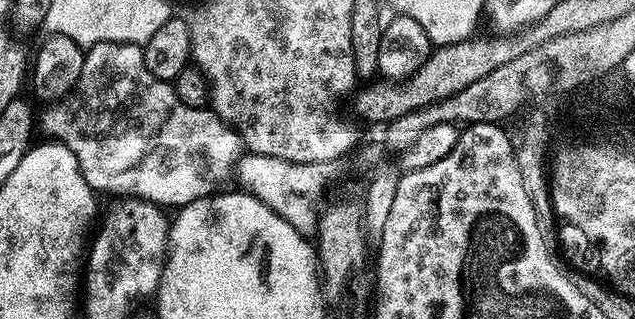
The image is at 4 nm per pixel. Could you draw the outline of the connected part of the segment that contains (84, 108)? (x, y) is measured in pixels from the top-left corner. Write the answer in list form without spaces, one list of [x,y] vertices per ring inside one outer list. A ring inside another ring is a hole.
[[[130,43],[96,44],[85,52],[85,57],[84,69],[80,73],[80,81],[71,89],[65,99],[43,110],[46,112],[42,115],[42,127],[50,134],[47,136],[53,142],[62,143],[68,149],[72,149],[72,157],[76,157],[84,181],[88,181],[88,185],[95,193],[112,191],[120,197],[147,199],[148,202],[157,203],[163,209],[177,209],[197,199],[207,199],[210,195],[221,192],[225,188],[222,186],[229,181],[230,177],[232,179],[238,161],[244,154],[242,139],[233,127],[228,126],[223,119],[214,114],[213,110],[205,107],[192,109],[192,105],[184,105],[184,101],[180,101],[180,97],[176,97],[173,82],[152,77],[152,73],[148,73],[148,65],[144,65],[144,53],[141,46]]]

